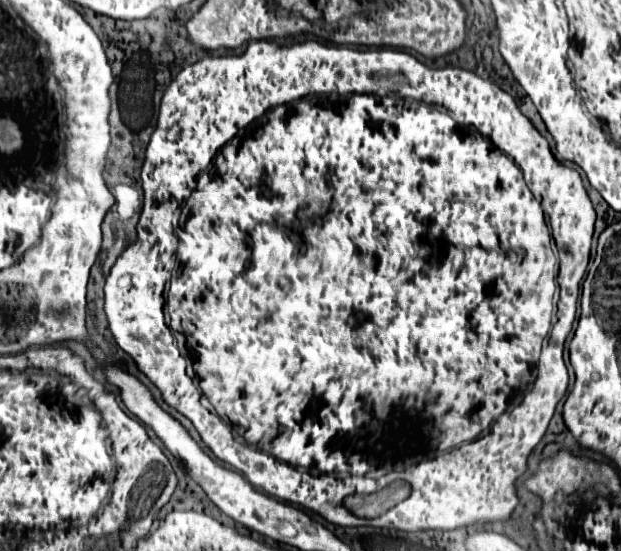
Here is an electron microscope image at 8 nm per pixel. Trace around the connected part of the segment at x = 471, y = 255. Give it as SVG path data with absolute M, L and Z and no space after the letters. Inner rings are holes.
M257 40L257 42L251 42L251 44L249 44L249 46L247 46L247 50L245 50L245 52L243 52L243 54L233 54L233 56L207 56L207 58L203 58L203 60L199 60L199 62L195 62L195 64L191 64L191 66L185 66L185 68L183 68L183 70L181 70L181 72L179 72L179 74L177 74L177 76L175 76L175 78L173 78L173 82L171 82L171 84L169 84L169 86L167 86L167 90L165 90L165 94L163 94L163 100L161 100L161 112L159 112L159 122L157 122L157 130L155 130L155 132L153 132L153 136L151 136L151 142L149 142L149 146L147 146L147 152L145 152L145 164L143 164L143 170L141 170L141 180L143 180L143 190L145 190L145 204L143 204L143 210L141 210L141 218L139 218L139 224L137 224L137 230L139 230L139 240L137 240L137 242L135 242L135 244L131 244L131 246L129 246L129 248L127 248L127 250L125 250L125 252L123 252L123 254L121 254L121 256L119 256L119 258L117 258L117 262L115 262L115 266L113 266L113 268L111 268L111 274L109 274L109 276L107 276L107 282L105 282L105 314L107 314L107 320L109 320L109 328L111 328L111 332L113 332L113 338L115 338L115 342L117 342L117 344L119 344L119 346L121 346L121 348L123 348L123 350L125 350L125 352L127 352L127 354L129 354L129 356L131 356L131 358L133 358L133 360L135 360L135 362L137 362L137 366L139 366L139 370L141 370L141 372L143 372L143 374L145 374L145 376L147 376L147 378L149 378L149 380L151 380L151 382L153 382L153 384L155 384L155 386L157 386L157 388L159 388L159 390L161 390L161 394L163 394L163 400L165 400L165 402L167 402L167 404L169 404L169 406L171 406L171 408L175 408L175 410L179 410L179 412L181 412L181 414L183 414L183 416L187 416L187 418L189 418L189 420L191 420L191 422L193 422L193 426L195 426L195 428L197 428L197 432L199 432L199 436L201 436L201 440L203 440L203 442L205 442L205 446L207 446L207 448L209 448L209 450L211 450L211 452L213 452L213 454L215 454L215 456L217 456L217 458L219 458L219 460L221 460L221 462L225 462L225 464L229 464L229 466L233 466L233 468L235 468L235 470L237 470L237 472L241 472L241 474L243 474L243 476L245 476L245 478L247 478L247 482L249 482L249 484L251 484L251 486L253 486L253 488L257 488L257 490L259 490L259 488L261 488L261 490L263 490L263 492L267 492L267 494L269 494L269 496L273 496L273 498L277 498L277 500L283 500L283 502L289 502L289 504L297 504L297 506L303 506L303 508L307 508L307 510L313 510L313 512L317 512L317 514L319 514L319 516L323 516L323 518L325 518L325 520L327 520L327 522L331 522L331 524L337 524L337 526L365 526L365 524L371 524L371 526L381 526L381 528L397 528L397 530L405 530L405 532L415 532L415 530L455 530L455 528L467 528L467 526L475 526L475 524L489 524L489 522L505 522L505 520L509 520L509 518L511 518L511 514L513 514L513 510L515 510L515 506L517 506L517 504L519 504L519 496L517 496L517 490L515 490L515 482L517 482L517 478L521 478L521 476L523 476L523 474L525 474L525 472L527 472L527 458L529 458L529 454L531 454L531 452L533 452L533 448L535 448L535 446L537 446L537 444L539 444L539 440L541 440L541 438L543 438L543 434L545 434L545 430L547 430L547 426L549 426L549 420L551 420L551 416L553 416L553 412L555 412L555 406L557 406L557 404L559 404L559 400L561 400L561 398L563 398L563 396L565 396L565 394L566 394L566 393L567 393L567 391L568 391L568 385L569 385L569 375L568 375L568 370L567 370L567 366L565 366L565 362L563 362L563 344L565 344L565 338L567 338L567 336L569 336L569 333L570 333L570 332L571 332L571 330L572 330L572 327L573 327L573 323L574 323L574 320L575 320L575 315L576 315L576 308L577 308L577 292L579 292L579 282L581 282L581 278L583 278L583 274L585 274L585 270L587 270L587 264L589 264L589 248L591 248L591 238L593 238L593 224L595 224L595 210L593 210L593 204L591 204L591 200L589 200L589 196L587 196L587 192L585 192L585 188L583 188L583 182L581 182L581 176L579 176L579 172L575 172L575 170L573 170L573 168L567 168L567 166L565 166L565 164L561 164L561 162L559 162L559 160L557 160L557 158L555 158L555 156L553 156L553 152L551 152L551 148L549 148L549 142L547 142L547 140L545 140L545 138L543 138L543 136L541 136L541 134L539 134L539 132L537 132L537 130L535 130L535 126L533 126L533 124L531 124L531 122L529 122L529 120L527 120L527 118L525 118L525 116L523 116L523 114L521 114L521 110L519 110L519 106L517 106L517 104L515 104L515 100L513 100L513 98L511 98L511 94L507 94L507 92L505 92L505 90L501 90L501 88L499 88L499 86L497 86L497 84L493 84L493 82L491 82L491 80L483 80L483 78L481 78L481 76L477 76L477 74L475 74L475 72L469 72L469 70L466 70L466 69L463 69L463 68L451 68L451 66L449 66L449 68L429 68L429 67L428 67L428 66L426 66L426 65L425 65L425 64L424 64L424 63L422 63L422 62L420 62L420 61L419 61L419 60L417 60L417 58L415 58L415 56L412 56L412 55L411 55L411 54L410 54L410 53L408 53L408 52L406 52L406 51L404 51L404 50L399 50L399 49L395 49L395 48L381 48L381 50L377 50L377 48L369 48L369 50L351 50L351 48L345 48L345 46L327 46L327 44L321 44L321 42L317 42L317 40L307 40L307 42L291 42L291 44L287 44L287 46L279 46L279 44L277 44L277 42L267 42L267 40ZM425 102L429 102L429 104L437 104L437 106L443 106L443 108L447 108L447 112L449 112L449 114L453 114L453 116L449 116L449 114L447 114L447 112L441 112L441 110L437 110L437 108L435 108L435 106L429 106L429 104L425 104ZM533 194L535 194L535 196L541 196L541 204L539 204L539 202L537 202L537 200L535 200L535 196L533 196ZM155 204L175 204L175 206L177 206L177 210L175 210L175 214L171 214L171 210L155 210ZM543 212L545 212L545 214L547 214L547 216L549 216L549 226L551 226L551 232L553 232L553 240L555 240L555 246L557 246L557 252L559 252L559 264L557 264L557 260L555 260L555 254L553 254L553 248L552 248L552 247L551 247L551 235L550 235L550 230L549 230L549 226L547 226L547 222L545 222L545 214L543 214ZM557 268L559 268L559 272L558 272L558 277L557 277L557 282L558 282L558 286L559 286L559 289L560 289L560 296L559 296L559 302L557 302L557 308L559 308L559 310L557 310L557 318L559 318L559 320L557 320L557 324L553 324L553 328L551 328L551 310L553 310L553 292L555 292L555 276L557 276ZM170 278L171 278L171 282L169 282L169 294L167 294L167 312L169 312L169 316L171 316L171 330L173 330L173 332L179 332L179 328L181 328L181 332L179 332L179 334L181 334L181 336L183 336L183 338L185 338L185 348L187 348L187 354L189 354L189 358L191 358L191 364L193 364L193 370L195 370L195 374L197 374L197 376L199 376L199 388L201 388L201 392L203 392L203 394L205 394L205 396L207 396L207 400L209 400L209 402L211 402L211 406L213 406L213 408L215 408L215 412L217 412L217 414L213 414L213 412L211 412L211 414L209 414L209 410L207 410L207 408L203 408L203 406L201 406L201 402L199 402L199 400L201 400L201 394L199 394L199 390L197 390L197 388L195 388L195 384L193 384L193 380L191 380L191 378L189 378L189 376L187 376L187 372L185 372L185 368L187 368L187 362L185 362L185 360L183 360L183 356L181 356L181 354L179 354L179 348L177 348L177 346L175 346L175 338L173 338L173 334L171 334L171 330L169 330L169 328L167 328L167 326L165 326L165 317L164 317L164 311L163 311L163 309L164 309L164 305L165 305L165 298L164 298L164 295L163 295L163 292L164 292L164 288L165 288L165 285L166 285L166 282L167 282L167 280L168 280L168 279L170 279ZM549 328L551 328L551 334L549 334L549 342L547 342L547 346L545 346L545 348L543 348L543 350L541 350L541 346L543 346L543 340L545 340L545 336L547 336L547 332L549 332ZM531 382L533 382L533 388L531 388L531 390L529 390L529 392L527 392L527 394L525 394L525 398L523 398L523 402L521 402L521 404L519 404L519 406L517 406L517 408L513 408L513 410L511 410L511 412L507 412L507 414L503 414L503 412L505 412L505 410L507 410L507 404L509 404L509 398L511 398L511 396L513 396L513 394L515 394L515 392L517 392L517 390L521 390L521 392L523 392L523 390L525 390L525 388L527 388L527 384L531 384ZM411 458L419 458L419 462L421 462L421 464L417 464L417 470L411 470L411 468L407 468L407 470L403 470L403 468L401 468L401 466L403 466L403 464L409 464L409 462L411 462ZM393 470L403 470L403 472L401 472L401 480L405 480L405 482L409 482L409 484L411 484L411 494L409 494L409 498L405 498L405 500L403 500L403 502L399 502L399 504L397 504L397 506L395 506L395 508L391 508L391 510L389 510L389 512L385 512L385 514L383 514L383 516L379 516L379 518L373 518L373 520L367 520L367 518L357 518L357 516L355 516L355 514L351 514L351 512L349 512L349 510L347 510L347 508L345 508L345 506L343 506L343 500L345 500L345 496L349 496L349 494L355 494L355 492L361 492L361 494L371 494L371 492L377 492L377 490L381 490L381 488L383 488L383 486L385 486L385 480L381 480L381 474L383 474L383 476L385 476L385 474L389 474L389 472L393 472ZM341 472L347 472L347 474L349 474L349 476L347 476L347 478L343 478L343 480L341 480L341 478L335 478L335 476L333 476L333 474L341 474Z

